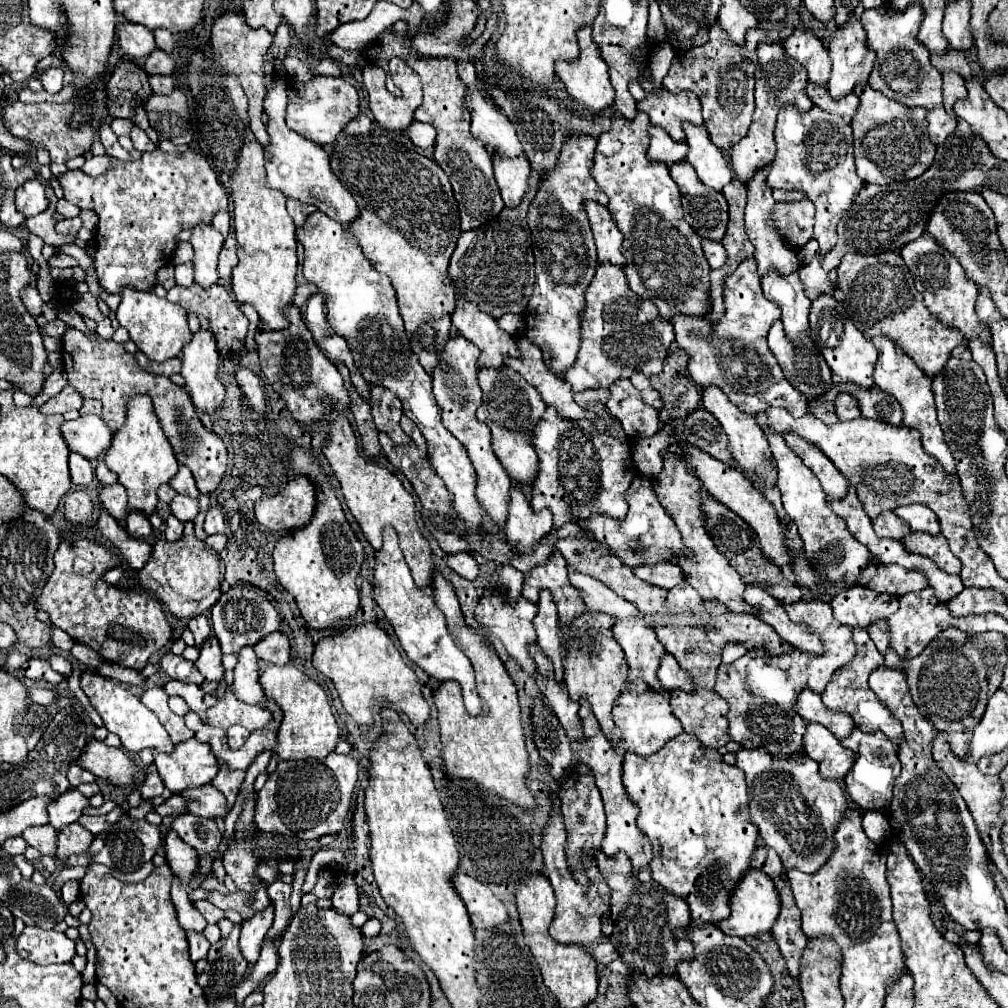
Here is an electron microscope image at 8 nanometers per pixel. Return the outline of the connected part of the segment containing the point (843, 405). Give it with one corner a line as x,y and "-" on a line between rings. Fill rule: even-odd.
841,392
835,398
835,414
839,420
855,420
861,416
857,400
849,392

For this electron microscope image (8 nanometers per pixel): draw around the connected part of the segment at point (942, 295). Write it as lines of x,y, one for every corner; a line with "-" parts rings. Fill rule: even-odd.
923,232
917,240
905,244
901,256
915,280
915,288
923,294
925,306
935,318
939,318
945,326
959,328
965,336
965,342
971,338
981,338
985,342
991,342
989,328
983,322
979,322
975,314
975,300
979,294
977,284
965,276
965,270
961,268
957,258
953,258
939,242
933,242
933,236
929,232

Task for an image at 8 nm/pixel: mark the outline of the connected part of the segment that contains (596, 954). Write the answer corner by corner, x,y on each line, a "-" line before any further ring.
601,936
601,942
597,942
597,946
593,946
593,958
597,962
605,962
605,966
607,966
615,958
619,958
619,954
617,954
615,946
609,942
609,938
607,936

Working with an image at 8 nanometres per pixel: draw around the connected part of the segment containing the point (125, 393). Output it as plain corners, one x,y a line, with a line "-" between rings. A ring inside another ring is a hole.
67,328
61,340
63,340
63,350
71,358
71,364
69,364
71,368
65,370
69,384
83,398
87,398
87,400
95,398
103,404
101,418
105,420
105,424
111,430
117,430
123,426
127,400
135,394
147,394
153,400
155,414
175,450
177,462
187,466
193,472
193,478
195,478
201,494
211,494
217,490
217,486
225,474
225,468
227,468
225,444
215,432
207,430
201,424
193,402
189,400
187,392
181,386
173,384
165,376
155,376
155,374
141,370
139,364
135,362
133,354
125,352
123,346
113,340
103,340
103,338
89,340
83,332
79,332
75,328

